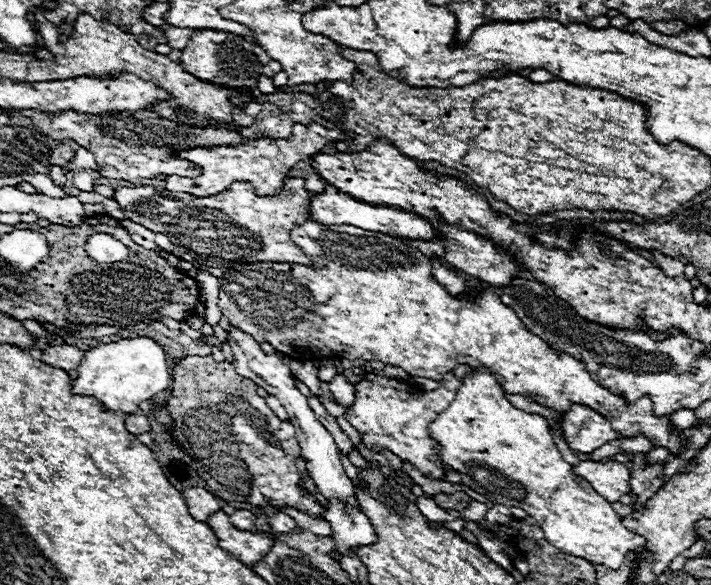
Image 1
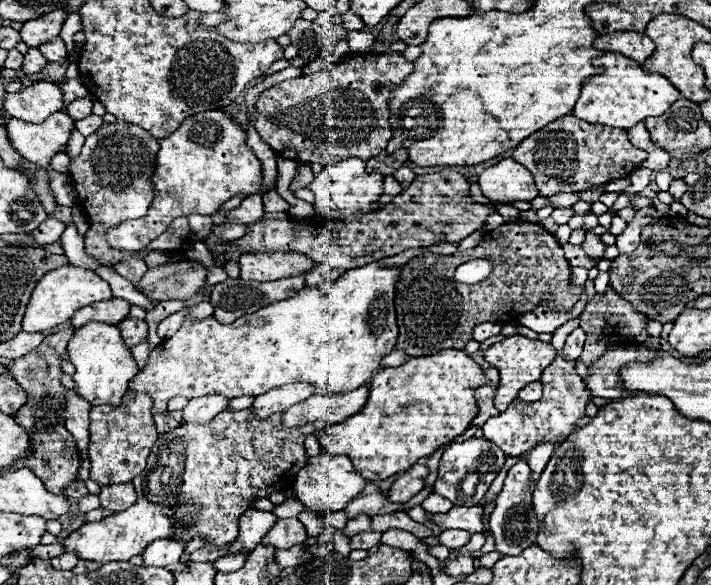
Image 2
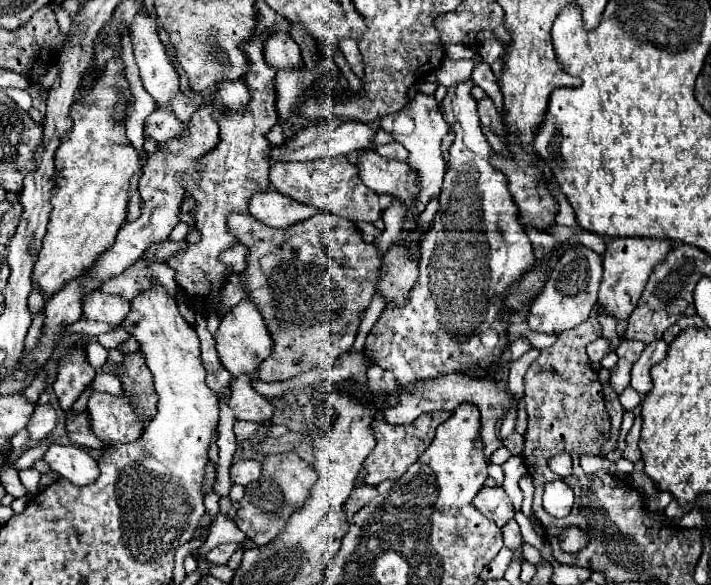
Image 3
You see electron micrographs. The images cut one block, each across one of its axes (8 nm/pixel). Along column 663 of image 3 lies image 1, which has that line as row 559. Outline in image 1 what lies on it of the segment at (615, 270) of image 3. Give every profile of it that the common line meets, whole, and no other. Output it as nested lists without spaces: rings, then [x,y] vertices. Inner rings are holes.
[[[222,510],[214,512],[206,524],[214,530],[214,534],[218,534],[218,544],[222,546],[222,550],[230,550],[230,554],[242,558],[246,566],[258,562],[258,558],[262,558],[262,554],[266,554],[266,550],[274,546],[274,538],[268,538],[264,532],[236,530],[230,522],[230,516]]]

